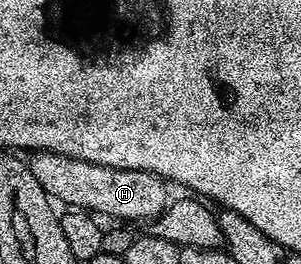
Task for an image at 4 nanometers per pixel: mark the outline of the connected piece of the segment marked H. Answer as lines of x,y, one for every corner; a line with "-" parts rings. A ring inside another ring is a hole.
52,151
34,152
34,154
30,156
29,162
31,164
31,172
33,173
33,177
37,177
38,184
41,185
41,188
44,189
47,196
50,196
50,198
55,201
60,199
61,202
67,203
63,205
66,205
68,208
94,213
99,217
108,215
109,218
115,219
111,221
127,221
123,219
144,219
144,221
150,221
157,218
162,213
162,211
167,210
167,204
169,202
169,194
167,195
168,184
159,175
154,175
148,171
138,171
137,169
117,169
116,167
106,167
105,165
93,165
89,161
81,161
80,159
74,159
73,157
65,157
64,155
53,153

